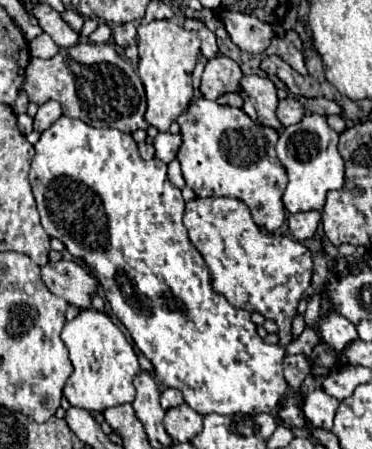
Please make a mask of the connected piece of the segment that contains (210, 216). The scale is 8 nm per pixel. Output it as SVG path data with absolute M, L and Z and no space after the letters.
M195 198L187 202L183 224L189 230L189 238L193 246L201 252L207 262L207 268L213 276L213 290L223 294L229 304L235 308L243 308L247 312L259 312L265 318L273 320L279 326L279 344L287 346L291 342L291 322L297 314L297 304L307 294L313 276L313 256L301 244L291 240L291 237L276 234L261 234L255 224L251 210L245 202L237 198Z

